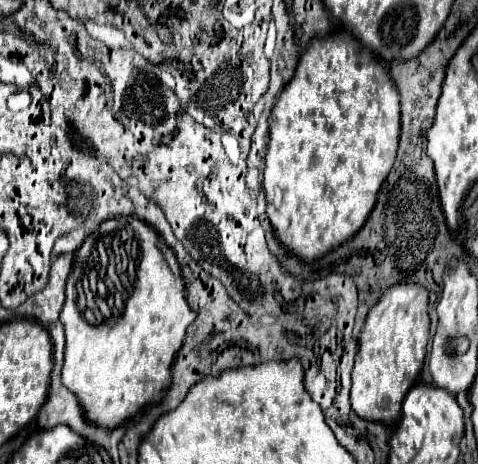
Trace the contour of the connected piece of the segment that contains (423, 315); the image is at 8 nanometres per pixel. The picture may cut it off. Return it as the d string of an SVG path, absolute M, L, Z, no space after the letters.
M396 283L388 287L368 311L358 339L358 353L352 371L352 409L368 421L396 423L408 389L418 381L428 345L428 291L420 283Z

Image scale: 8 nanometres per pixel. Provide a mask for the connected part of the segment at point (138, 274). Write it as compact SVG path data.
M134 215L112 217L104 223L100 223L100 227L96 231L92 231L84 239L82 247L74 253L72 271L70 271L70 277L66 283L66 301L64 301L62 315L60 315L60 321L64 325L64 333L66 333L66 357L64 357L64 367L62 367L62 383L64 383L64 387L68 387L68 391L72 391L78 397L78 401L86 413L86 419L90 423L96 423L98 427L112 429L112 427L122 425L126 419L134 417L134 413L140 411L146 403L160 401L162 391L170 385L168 383L170 381L170 365L172 365L176 353L180 351L186 331L194 323L194 319L196 319L196 313L188 307L188 303L184 299L184 279L182 279L180 265L176 261L176 255L170 247L166 247L164 239L158 235L158 231Z

